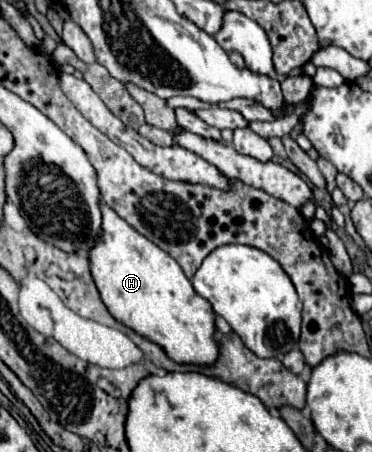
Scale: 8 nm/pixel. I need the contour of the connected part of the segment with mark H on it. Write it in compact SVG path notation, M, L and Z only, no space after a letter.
M100 203L100 209L102 237L100 245L90 253L90 269L112 317L160 345L176 363L214 365L216 357L220 357L220 343L216 339L216 313L212 305L196 295L190 279L168 253L132 229L106 203Z

